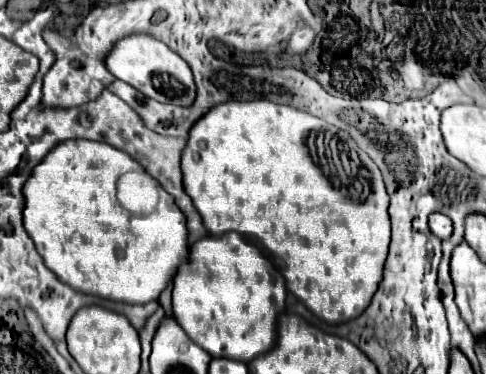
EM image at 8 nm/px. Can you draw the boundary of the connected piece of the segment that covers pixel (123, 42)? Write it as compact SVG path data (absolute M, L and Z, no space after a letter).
M133 33L123 39L119 39L113 49L105 57L105 67L121 81L129 83L143 95L161 101L161 103L173 103L173 105L191 105L195 99L195 83L193 73L187 65L187 61L177 55L169 45L163 41L147 35L147 33Z

